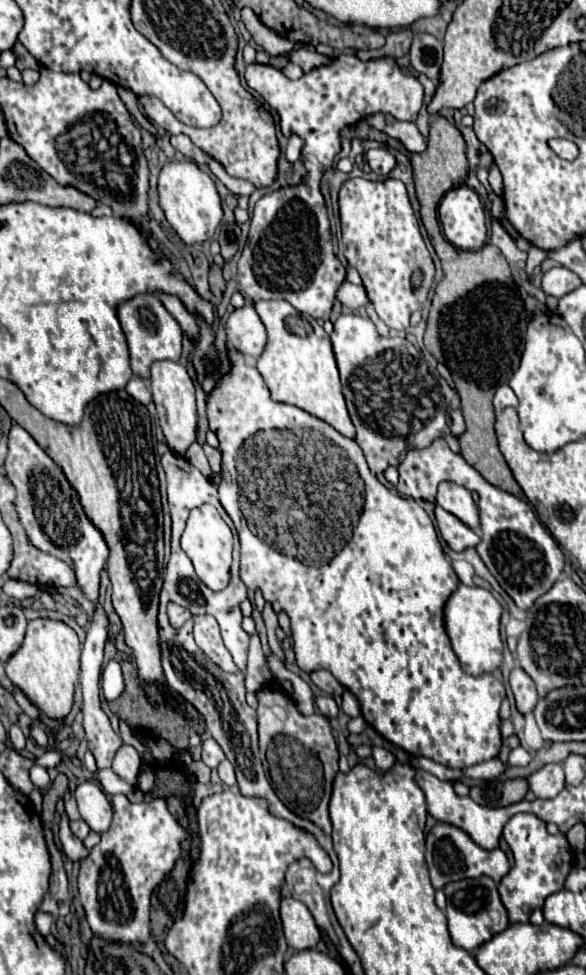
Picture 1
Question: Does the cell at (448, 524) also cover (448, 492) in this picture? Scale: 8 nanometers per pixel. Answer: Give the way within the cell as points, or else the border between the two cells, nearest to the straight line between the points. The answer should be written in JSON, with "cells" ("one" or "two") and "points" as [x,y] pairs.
{"cells":"two","points":[[436,505],[457,516],[459,520],[462,520],[472,529],[479,530]]}

